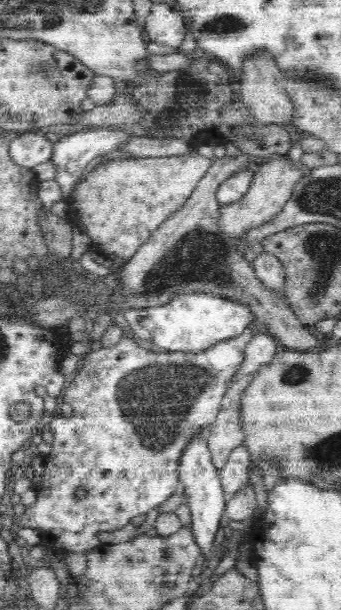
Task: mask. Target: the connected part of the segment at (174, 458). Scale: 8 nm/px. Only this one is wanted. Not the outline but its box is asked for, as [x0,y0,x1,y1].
[18,329,253,552]

